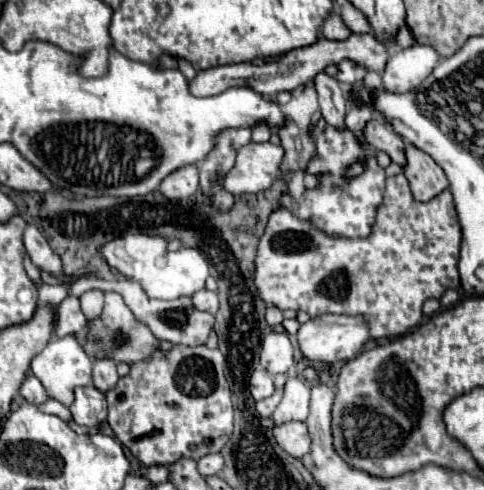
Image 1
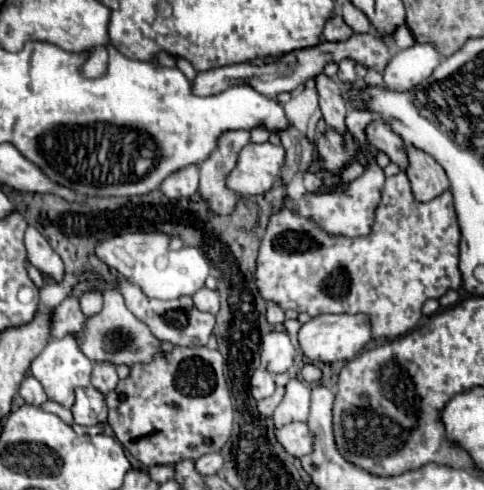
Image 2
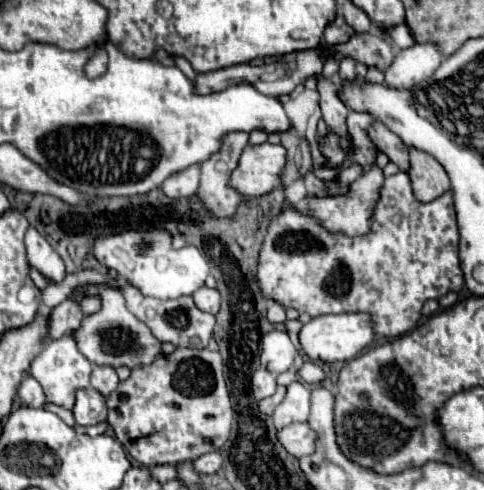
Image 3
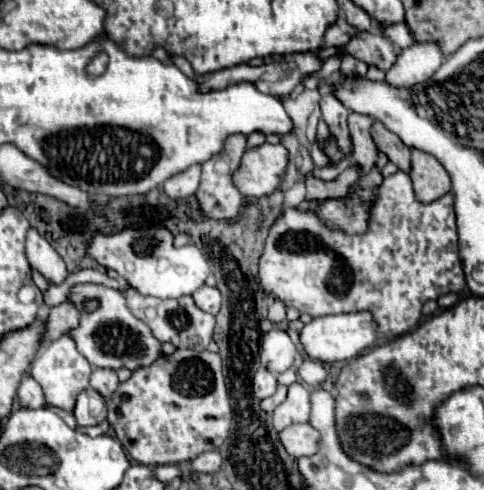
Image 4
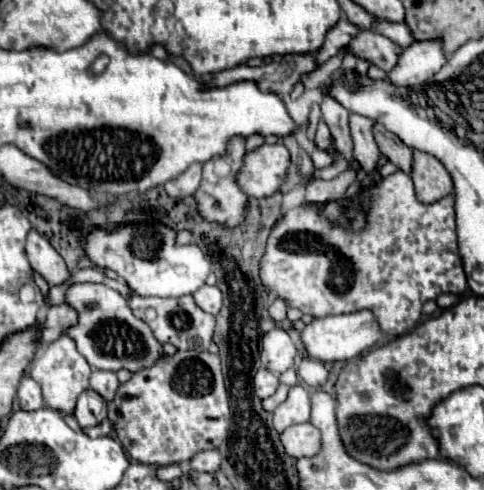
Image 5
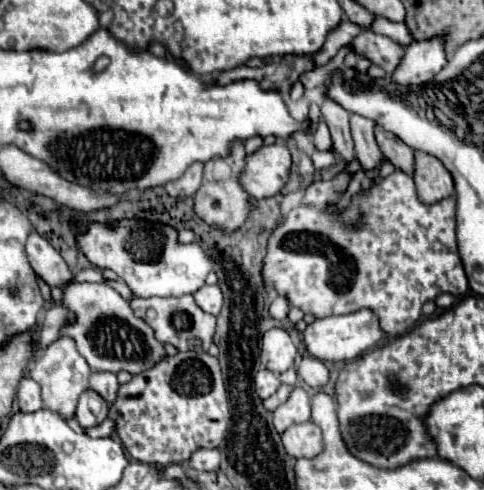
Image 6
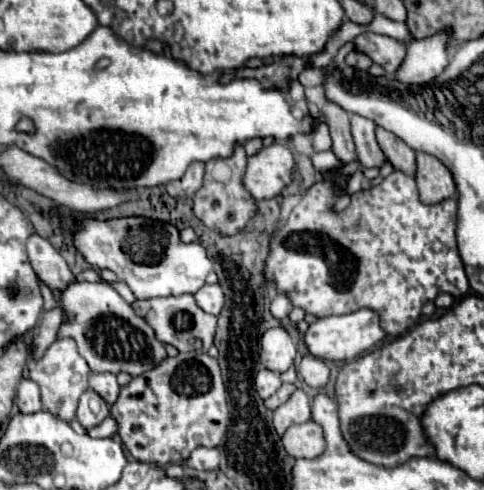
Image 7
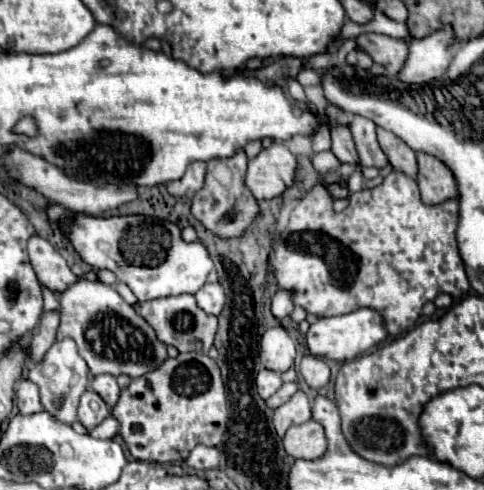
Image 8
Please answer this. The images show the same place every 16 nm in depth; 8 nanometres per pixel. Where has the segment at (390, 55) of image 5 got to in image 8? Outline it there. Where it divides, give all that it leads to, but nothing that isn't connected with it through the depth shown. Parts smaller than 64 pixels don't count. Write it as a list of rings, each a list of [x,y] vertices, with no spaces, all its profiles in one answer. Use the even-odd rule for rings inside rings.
[[[368,32],[368,34],[360,34],[356,42],[374,58],[374,62],[386,68],[388,76],[398,76],[408,56],[408,44],[404,40]]]

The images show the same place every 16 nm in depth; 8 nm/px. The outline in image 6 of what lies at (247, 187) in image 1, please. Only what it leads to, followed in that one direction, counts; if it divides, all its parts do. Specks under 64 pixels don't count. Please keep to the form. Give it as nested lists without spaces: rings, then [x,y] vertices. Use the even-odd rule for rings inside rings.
[[[276,142],[272,146],[262,146],[252,156],[246,156],[246,168],[240,182],[252,198],[272,198],[280,194],[288,182],[290,168],[292,154],[288,146],[284,142]]]

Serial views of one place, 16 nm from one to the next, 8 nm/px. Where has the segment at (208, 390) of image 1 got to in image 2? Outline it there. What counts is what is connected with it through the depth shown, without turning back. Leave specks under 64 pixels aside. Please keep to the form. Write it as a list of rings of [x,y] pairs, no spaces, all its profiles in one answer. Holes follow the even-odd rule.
[[[176,346],[170,354],[158,352],[150,364],[138,364],[130,370],[126,380],[118,382],[116,392],[106,396],[108,402],[108,424],[122,446],[142,466],[150,468],[156,464],[176,464],[180,460],[196,460],[202,454],[218,452],[232,432],[234,408],[230,402],[230,390],[224,380],[224,358],[218,350],[210,348],[180,348]]]

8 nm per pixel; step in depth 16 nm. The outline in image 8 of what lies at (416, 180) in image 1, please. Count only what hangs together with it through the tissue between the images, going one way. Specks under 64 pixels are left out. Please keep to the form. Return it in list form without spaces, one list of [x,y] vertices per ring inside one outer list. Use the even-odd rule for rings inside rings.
[[[418,152],[418,186],[424,204],[442,204],[458,198],[458,184],[452,170],[436,156]]]

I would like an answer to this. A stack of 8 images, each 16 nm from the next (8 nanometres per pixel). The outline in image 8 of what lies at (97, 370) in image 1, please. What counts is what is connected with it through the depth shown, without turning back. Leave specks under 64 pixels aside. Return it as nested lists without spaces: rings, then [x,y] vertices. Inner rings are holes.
[[[94,376],[90,380],[90,386],[100,394],[100,398],[108,404],[108,408],[114,408],[120,398],[120,388],[116,384],[114,376]]]

